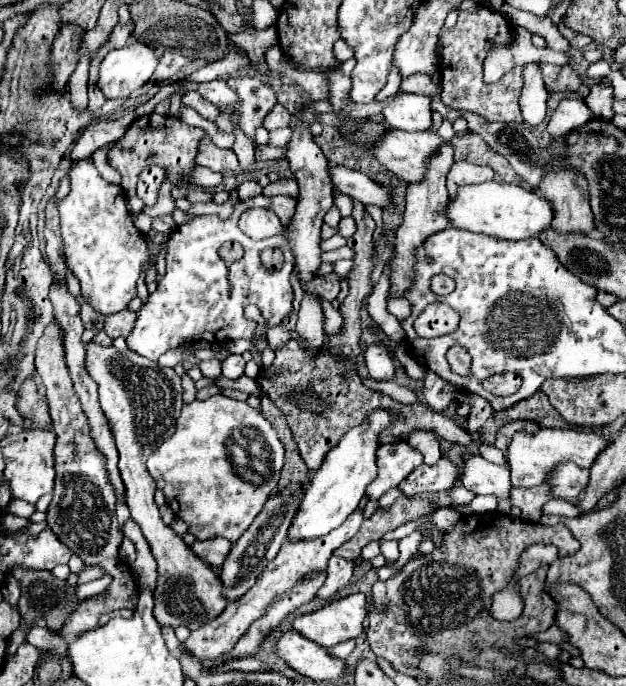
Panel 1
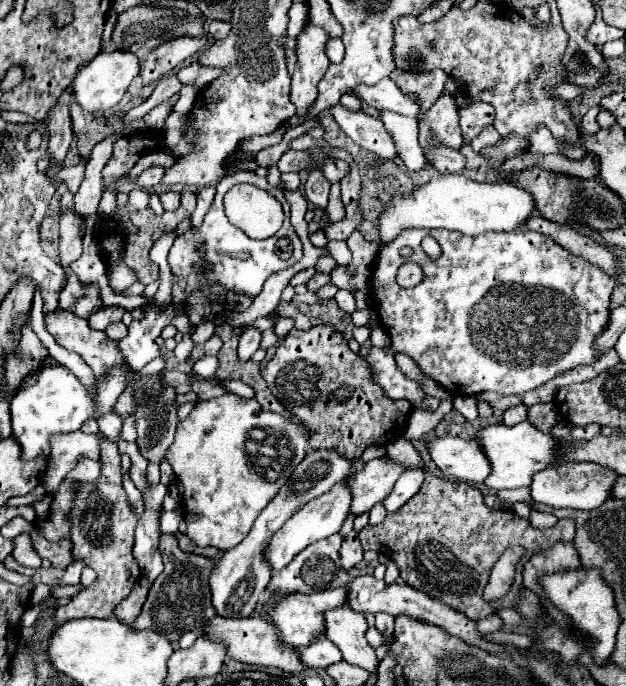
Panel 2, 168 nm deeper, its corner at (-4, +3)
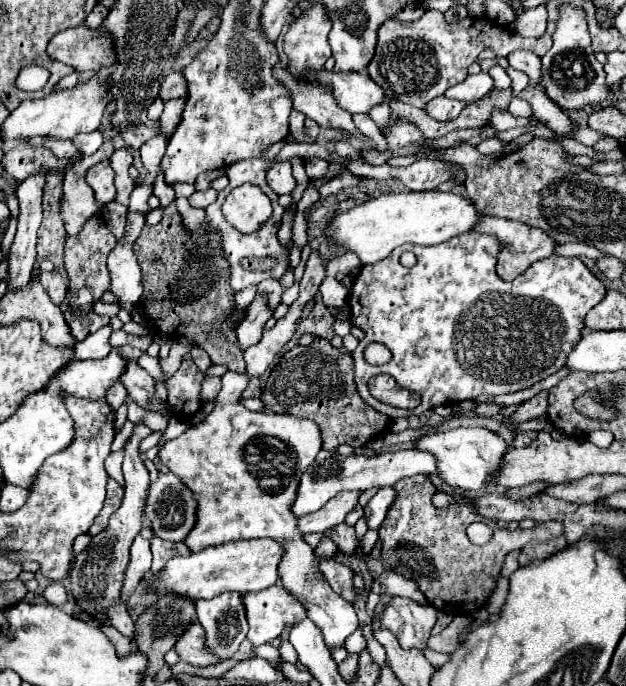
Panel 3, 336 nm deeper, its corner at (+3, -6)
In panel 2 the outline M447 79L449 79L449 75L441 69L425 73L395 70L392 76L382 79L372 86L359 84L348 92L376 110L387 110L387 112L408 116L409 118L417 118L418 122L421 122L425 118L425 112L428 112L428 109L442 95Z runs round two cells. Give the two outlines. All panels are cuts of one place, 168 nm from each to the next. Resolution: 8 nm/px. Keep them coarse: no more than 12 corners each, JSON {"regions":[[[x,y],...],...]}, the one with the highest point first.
{"regions":[[[395,70],[402,92],[419,100],[420,114],[442,95],[449,75]],[[392,76],[348,92],[376,110],[419,118],[419,100]]]}

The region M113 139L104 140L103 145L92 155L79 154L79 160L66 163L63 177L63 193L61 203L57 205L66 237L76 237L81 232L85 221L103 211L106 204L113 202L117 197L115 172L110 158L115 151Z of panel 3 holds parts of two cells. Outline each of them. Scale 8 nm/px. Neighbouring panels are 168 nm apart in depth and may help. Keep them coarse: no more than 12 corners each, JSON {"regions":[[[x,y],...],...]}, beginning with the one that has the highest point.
{"regions":[[[113,139],[66,163],[61,203],[66,237],[99,214],[85,177],[113,155]],[[110,159],[87,171],[100,211],[116,200],[115,172]]]}

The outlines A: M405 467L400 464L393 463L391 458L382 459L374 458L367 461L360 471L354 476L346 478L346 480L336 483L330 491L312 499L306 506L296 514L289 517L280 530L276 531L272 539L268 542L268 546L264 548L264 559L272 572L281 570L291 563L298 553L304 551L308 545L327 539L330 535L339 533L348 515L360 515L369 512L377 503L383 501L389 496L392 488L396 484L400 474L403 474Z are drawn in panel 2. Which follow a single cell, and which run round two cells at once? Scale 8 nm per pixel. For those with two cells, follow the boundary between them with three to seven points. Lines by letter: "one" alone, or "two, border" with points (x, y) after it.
A: two, border (349, 478), (346, 481), (346, 486), (351, 496), (348, 507), (349, 514)

